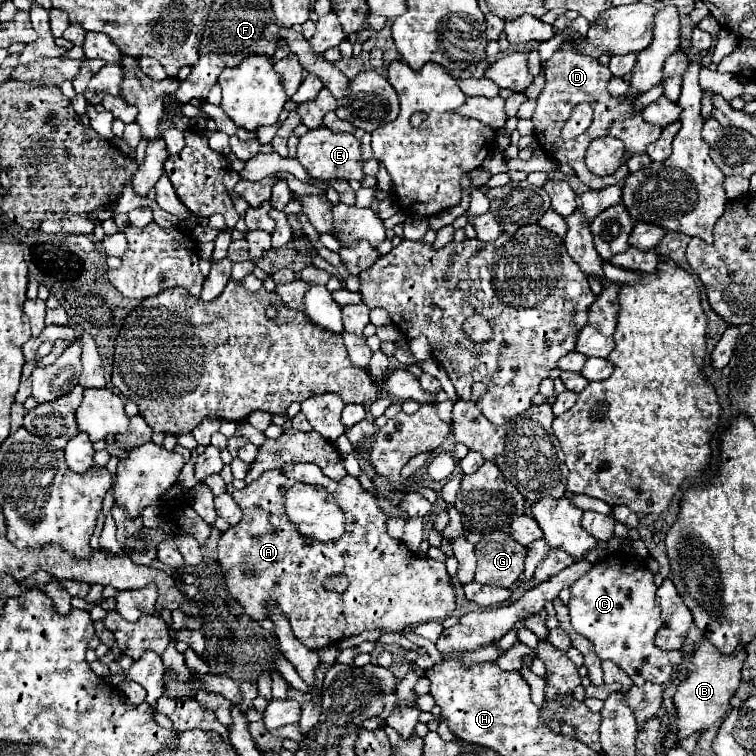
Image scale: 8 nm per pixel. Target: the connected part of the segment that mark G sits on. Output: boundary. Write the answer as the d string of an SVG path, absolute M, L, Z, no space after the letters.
M508 532L484 534L476 544L476 582L510 588L524 572L524 558L528 550L512 540Z

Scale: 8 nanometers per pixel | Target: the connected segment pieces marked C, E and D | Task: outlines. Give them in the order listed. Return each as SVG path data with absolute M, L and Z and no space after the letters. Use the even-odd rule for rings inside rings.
M610 554L602 562L594 564L588 574L584 574L580 580L576 580L570 586L570 618L572 618L572 628L588 638L594 644L596 654L602 660L612 660L616 662L636 686L642 686L644 682L656 682L656 684L666 684L672 674L678 670L682 660L686 658L682 650L660 650L656 648L656 632L662 626L660 618L660 608L656 604L656 584L654 584L654 574L648 570L648 566L632 556L632 554Z
M326 126L308 130L304 136L300 136L298 142L298 154L296 158L304 166L304 170L318 180L364 180L364 170L362 170L362 148L360 140L350 134L350 132L332 132Z
M564 44L560 46L554 56L550 60L544 60L542 62L542 68L544 68L544 78L546 78L546 84L538 96L538 106L536 106L536 112L532 116L532 122L534 122L534 136L536 136L536 142L548 152L554 156L554 160L558 164L568 164L570 168L574 168L576 176L588 186L588 188L594 188L594 190L600 190L600 188L606 188L610 184L618 184L622 186L626 176L628 176L628 166L626 162L632 154L636 152L646 152L646 146L652 144L656 138L660 138L662 134L662 128L658 124L648 124L644 118L642 118L642 108L636 110L634 104L638 100L640 94L632 94L632 96L612 96L608 92L608 80L612 78L612 72L600 64L598 60L594 60L592 56L586 56L582 52L576 52L576 48L572 48L572 44ZM580 102L588 102L594 110L594 120L592 120L592 126L576 136L574 140L562 140L560 138L560 130L562 126L566 124L566 120L570 118L572 110L576 104ZM602 134L608 134L608 136L616 136L620 138L625 145L625 157L624 163L621 168L618 168L612 176L606 176L606 178L600 178L596 174L592 174L586 164L584 164L584 154L586 154L586 148L588 144L602 136Z

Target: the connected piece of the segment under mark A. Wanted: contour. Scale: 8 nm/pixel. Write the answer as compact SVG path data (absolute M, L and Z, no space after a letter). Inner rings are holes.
M284 464L282 468L264 472L244 490L234 490L232 498L238 502L244 516L236 526L228 528L218 542L218 562L224 568L224 584L228 592L242 604L244 612L256 620L268 618L266 598L270 596L288 618L294 636L306 648L320 650L332 642L340 642L342 638L362 634L364 630L382 628L386 632L400 632L412 624L444 620L454 612L454 586L446 566L432 558L414 556L402 542L390 538L386 532L388 516L380 508L378 498L364 490L354 476L334 482L324 476L316 464ZM296 482L320 484L336 500L344 512L344 536L340 536L340 540L328 540L328 544L320 544L320 540L308 540L308 536L300 536L300 532L296 532L296 526L284 512L284 494ZM336 574L344 574L348 578L348 590L342 594L324 588L324 580Z

